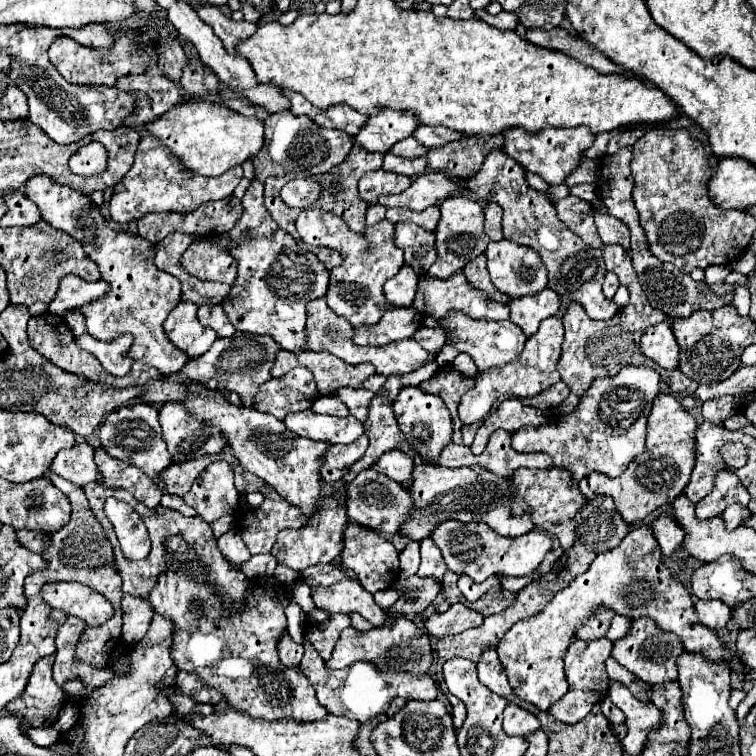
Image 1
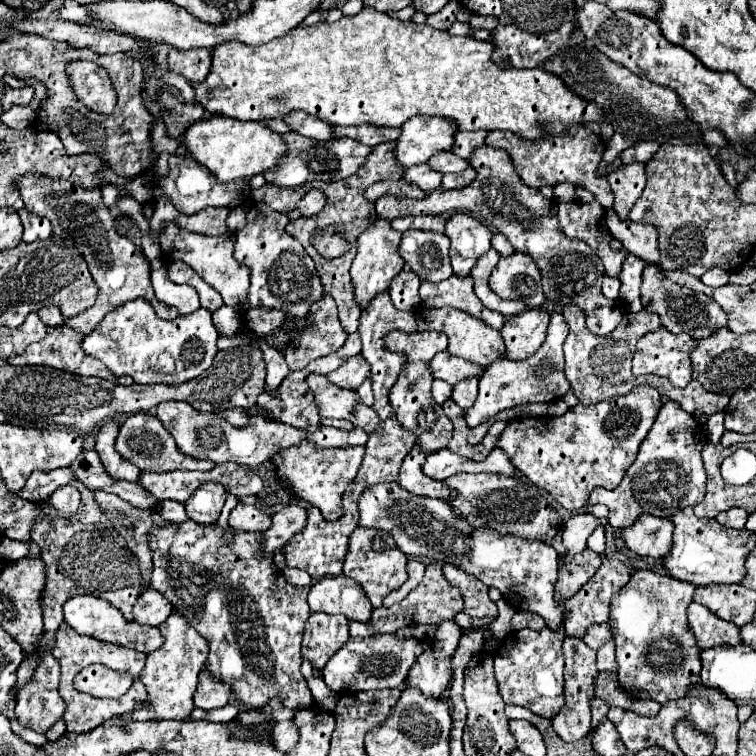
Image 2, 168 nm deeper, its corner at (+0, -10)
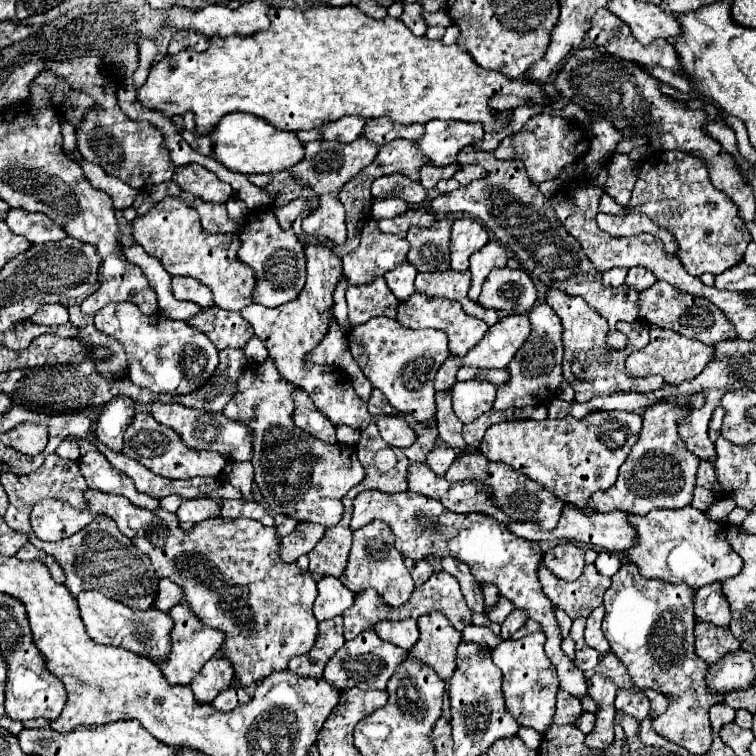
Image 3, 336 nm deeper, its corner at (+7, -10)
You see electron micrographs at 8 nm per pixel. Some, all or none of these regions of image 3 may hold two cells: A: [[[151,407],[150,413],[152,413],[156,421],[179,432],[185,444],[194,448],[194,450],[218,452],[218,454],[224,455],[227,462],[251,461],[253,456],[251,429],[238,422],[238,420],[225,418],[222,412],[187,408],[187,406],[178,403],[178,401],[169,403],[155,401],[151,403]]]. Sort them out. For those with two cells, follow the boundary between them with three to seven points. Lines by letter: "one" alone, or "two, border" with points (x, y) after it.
A: one

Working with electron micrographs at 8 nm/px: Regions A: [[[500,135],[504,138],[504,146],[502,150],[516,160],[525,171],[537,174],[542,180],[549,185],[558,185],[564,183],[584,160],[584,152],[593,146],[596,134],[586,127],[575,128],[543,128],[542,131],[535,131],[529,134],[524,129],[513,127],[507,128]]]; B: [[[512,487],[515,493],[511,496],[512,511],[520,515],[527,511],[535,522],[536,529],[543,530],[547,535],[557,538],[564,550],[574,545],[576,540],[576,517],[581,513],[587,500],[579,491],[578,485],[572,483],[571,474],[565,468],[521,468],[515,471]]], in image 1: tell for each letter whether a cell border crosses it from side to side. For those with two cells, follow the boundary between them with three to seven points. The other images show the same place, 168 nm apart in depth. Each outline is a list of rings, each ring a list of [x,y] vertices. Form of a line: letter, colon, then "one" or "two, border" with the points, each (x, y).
A: one
B: one

